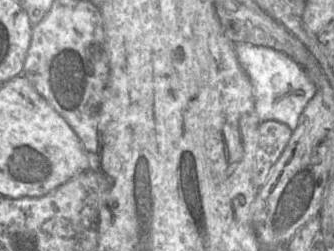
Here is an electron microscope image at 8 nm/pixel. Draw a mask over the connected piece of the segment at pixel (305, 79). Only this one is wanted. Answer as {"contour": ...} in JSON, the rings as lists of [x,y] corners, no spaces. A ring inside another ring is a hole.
{"contour":[[[243,42],[234,43],[240,66],[250,79],[255,112],[260,120],[274,120],[296,129],[304,108],[317,93],[316,85],[304,69],[292,58],[275,49]]]}

